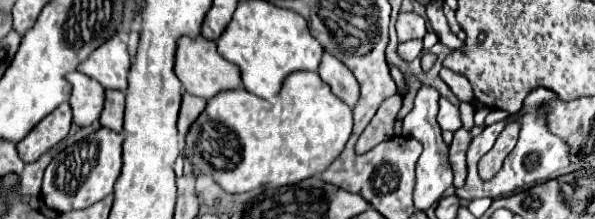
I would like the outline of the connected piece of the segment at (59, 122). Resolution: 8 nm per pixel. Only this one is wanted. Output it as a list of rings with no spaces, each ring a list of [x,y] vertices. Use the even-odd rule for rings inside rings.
[[[62,103],[48,117],[44,117],[16,147],[24,163],[34,163],[42,153],[60,143],[72,125],[70,103]]]

